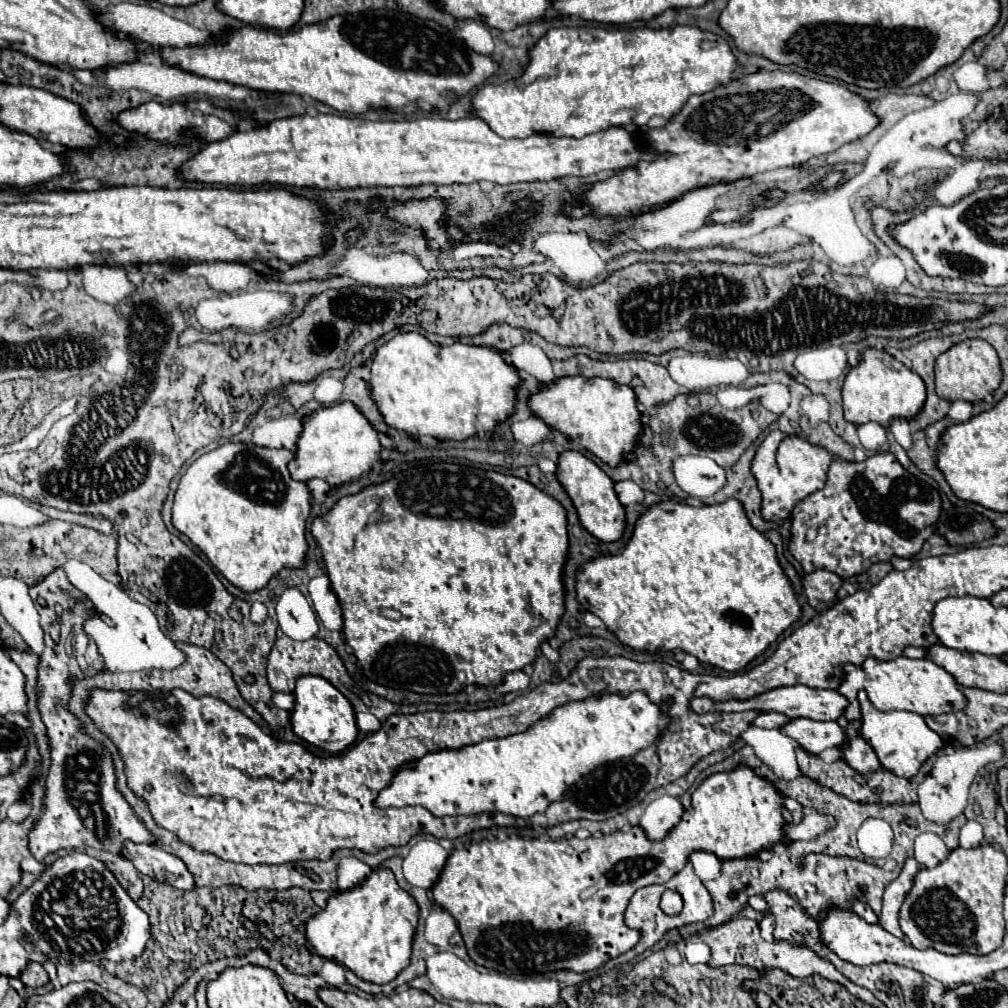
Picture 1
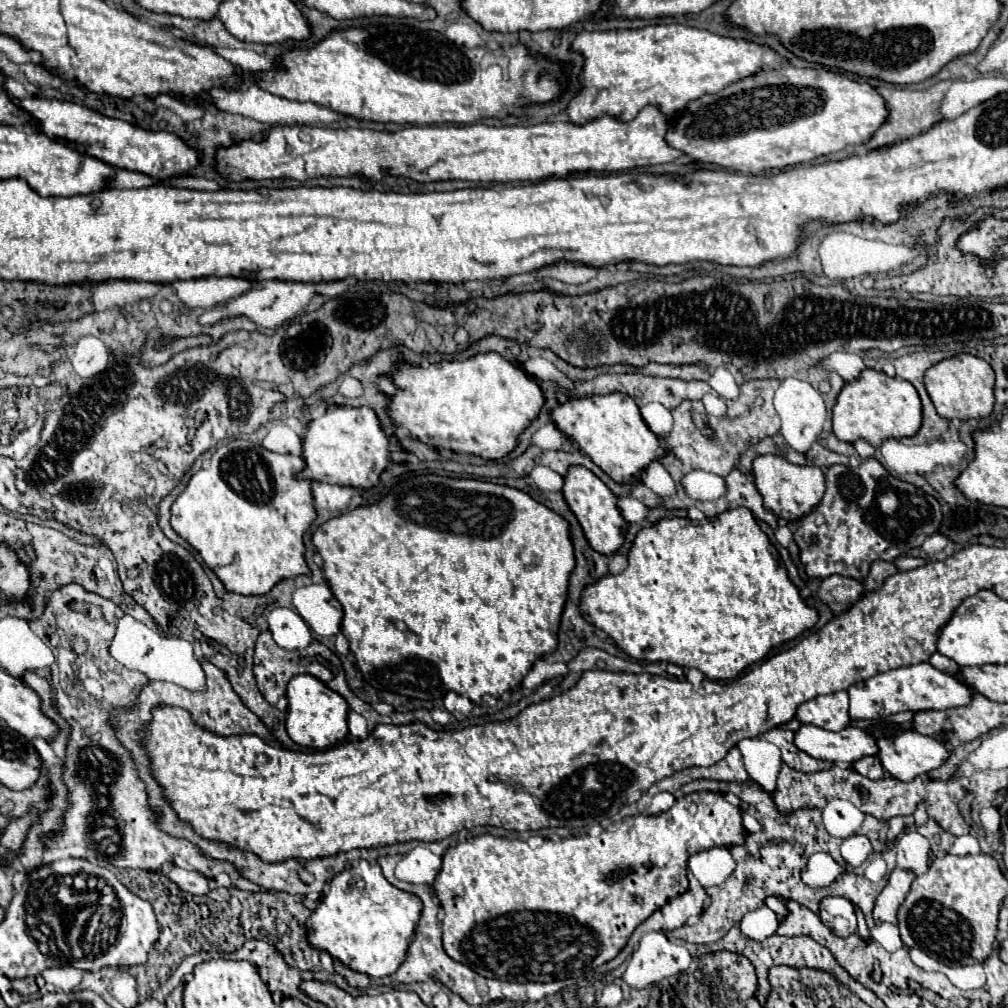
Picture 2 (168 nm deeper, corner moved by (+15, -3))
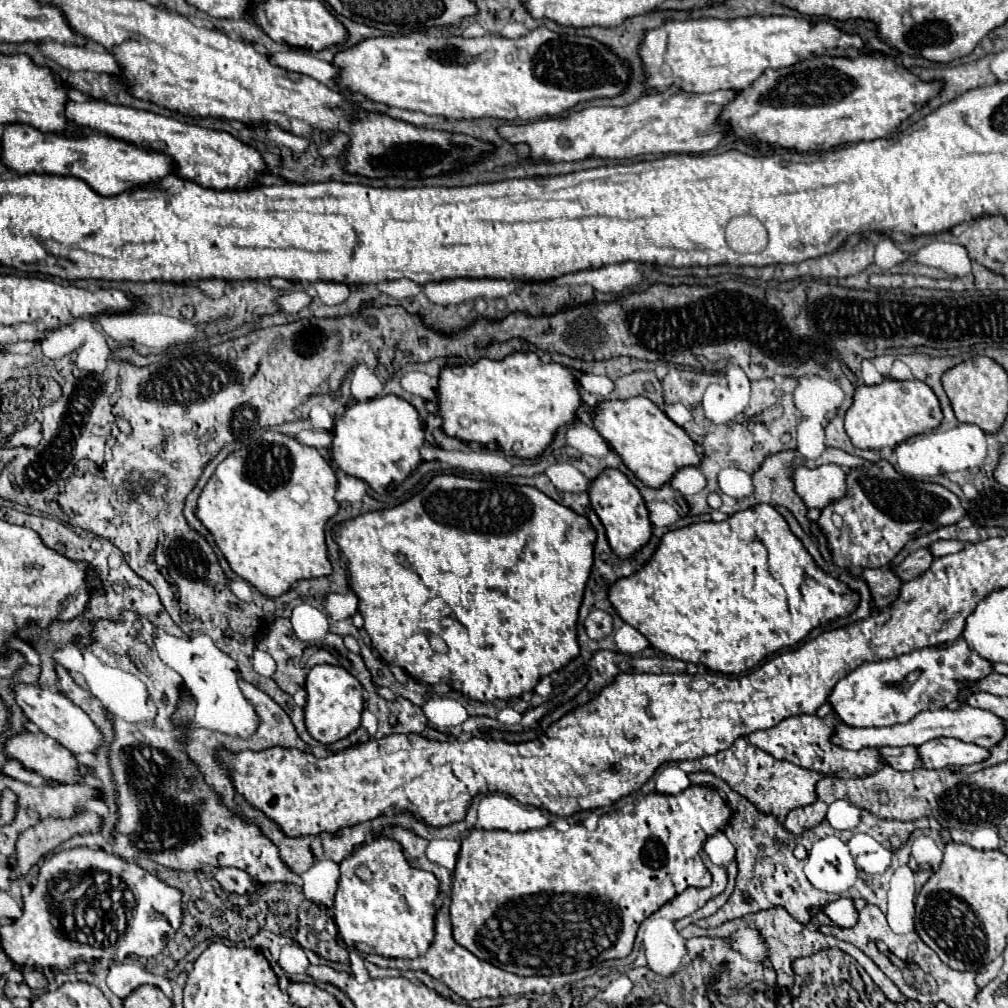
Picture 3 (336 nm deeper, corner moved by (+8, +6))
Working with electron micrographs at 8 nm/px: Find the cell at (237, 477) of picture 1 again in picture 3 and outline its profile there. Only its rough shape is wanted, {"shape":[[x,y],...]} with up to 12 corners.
{"shape":[[267,430],[195,516],[261,594],[331,574],[335,472]]}

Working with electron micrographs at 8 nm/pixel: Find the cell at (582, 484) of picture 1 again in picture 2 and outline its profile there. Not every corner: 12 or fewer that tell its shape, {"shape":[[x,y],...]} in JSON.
{"shape":[[586,467],[564,489],[592,549],[614,555],[626,519],[618,497]]}

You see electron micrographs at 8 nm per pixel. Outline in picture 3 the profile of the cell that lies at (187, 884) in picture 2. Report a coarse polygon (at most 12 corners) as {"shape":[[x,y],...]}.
{"shape":[[217,868],[211,878],[235,894],[255,892],[255,880],[239,868]]}

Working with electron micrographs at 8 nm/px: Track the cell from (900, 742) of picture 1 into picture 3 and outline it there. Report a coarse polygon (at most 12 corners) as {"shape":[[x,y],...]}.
{"shape":[[955,738],[917,746],[923,768],[975,764],[987,748]]}

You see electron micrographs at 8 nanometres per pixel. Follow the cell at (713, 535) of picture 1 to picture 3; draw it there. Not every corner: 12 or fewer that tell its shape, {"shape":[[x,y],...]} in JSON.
{"shape":[[769,504],[665,532],[607,598],[749,672],[859,596]]}

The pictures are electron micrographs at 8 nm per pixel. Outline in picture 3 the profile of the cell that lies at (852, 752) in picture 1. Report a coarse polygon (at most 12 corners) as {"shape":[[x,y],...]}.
{"shape":[[913,746],[881,748],[881,758],[893,770],[913,770],[919,756]]}

